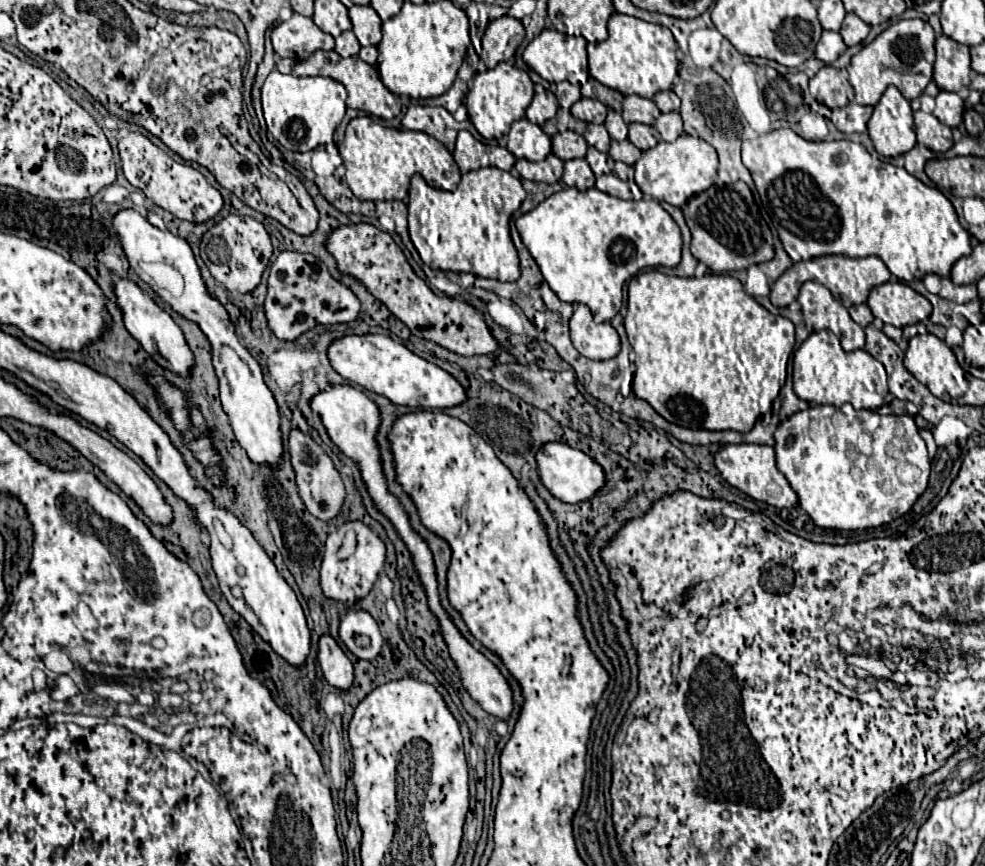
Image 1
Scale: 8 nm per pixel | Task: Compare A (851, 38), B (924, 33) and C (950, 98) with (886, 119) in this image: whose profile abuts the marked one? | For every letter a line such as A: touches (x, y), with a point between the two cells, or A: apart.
A: apart
B: touches (898, 91)
C: apart

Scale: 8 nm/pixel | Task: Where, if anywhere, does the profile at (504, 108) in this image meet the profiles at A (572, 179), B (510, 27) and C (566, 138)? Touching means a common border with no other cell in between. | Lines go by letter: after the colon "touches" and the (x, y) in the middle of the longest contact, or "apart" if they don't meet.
A: apart
B: touches (499, 63)
C: apart

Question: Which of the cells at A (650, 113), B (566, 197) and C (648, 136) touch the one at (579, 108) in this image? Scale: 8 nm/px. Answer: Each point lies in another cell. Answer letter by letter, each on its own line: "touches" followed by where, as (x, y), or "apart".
A: apart
B: apart
C: apart

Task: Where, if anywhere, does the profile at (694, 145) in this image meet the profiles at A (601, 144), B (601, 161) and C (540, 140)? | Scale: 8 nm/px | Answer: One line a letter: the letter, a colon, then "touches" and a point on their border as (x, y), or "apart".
A: apart
B: apart
C: apart

